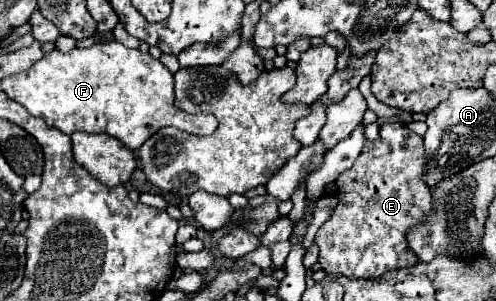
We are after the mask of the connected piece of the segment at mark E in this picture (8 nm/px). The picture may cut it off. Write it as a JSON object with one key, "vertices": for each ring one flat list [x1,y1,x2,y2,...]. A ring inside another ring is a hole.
{"vertices":[[380,124,380,138,366,140,354,166,338,176,338,198,330,220,326,220,314,244,320,248,318,262,330,276,378,278,386,272,408,268,418,262,406,244,406,230,432,210,430,190,422,180,424,140,406,124]]}

